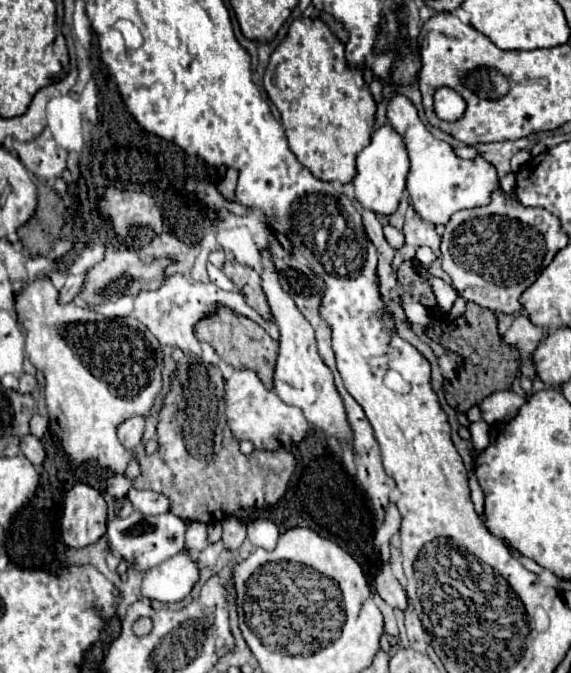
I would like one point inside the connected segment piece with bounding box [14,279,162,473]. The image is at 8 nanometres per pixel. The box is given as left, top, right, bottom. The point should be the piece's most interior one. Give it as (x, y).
(98, 371)

